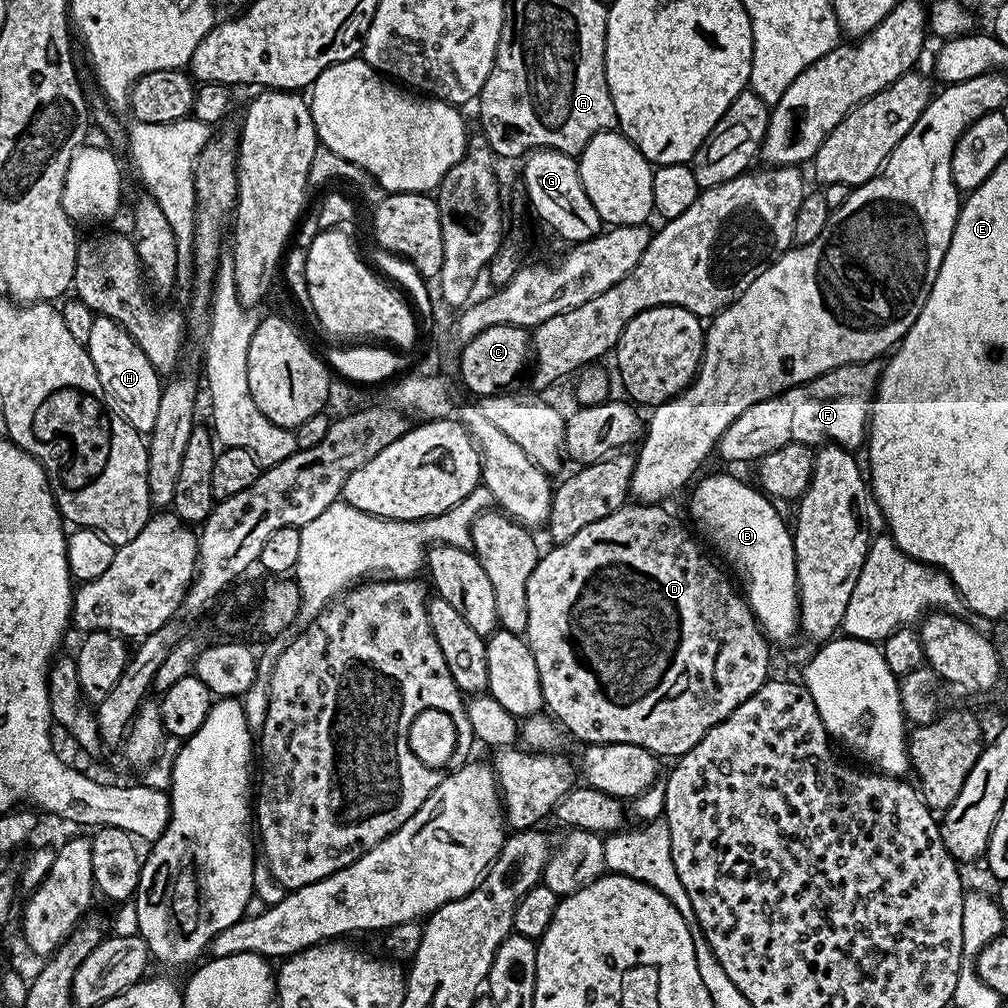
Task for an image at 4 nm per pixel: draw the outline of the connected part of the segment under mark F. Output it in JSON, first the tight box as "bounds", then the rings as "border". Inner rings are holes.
{"bounds":[718,362,882,464],"border":[[[865,362],[863,364],[847,364],[841,368],[830,370],[821,376],[788,388],[776,396],[766,398],[750,410],[740,414],[726,428],[726,434],[722,434],[718,445],[718,456],[724,460],[733,460],[736,464],[746,462],[758,462],[766,454],[776,449],[781,449],[787,444],[807,444],[809,446],[820,446],[825,442],[840,444],[849,451],[855,451],[856,447],[865,443],[868,434],[868,422],[872,414],[872,401],[876,394],[876,386],[880,378],[882,368],[879,363]]]}

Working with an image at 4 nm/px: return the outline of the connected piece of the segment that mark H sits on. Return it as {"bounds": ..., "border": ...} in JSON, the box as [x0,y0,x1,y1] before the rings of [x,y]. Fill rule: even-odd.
{"bounds":[84,314,163,434],"border":[[[99,314],[95,315],[90,336],[84,345],[98,373],[105,399],[112,405],[112,409],[130,422],[136,432],[141,434],[152,432],[155,419],[158,418],[163,383],[160,373],[145,352],[137,346],[125,328],[113,319]]]}

